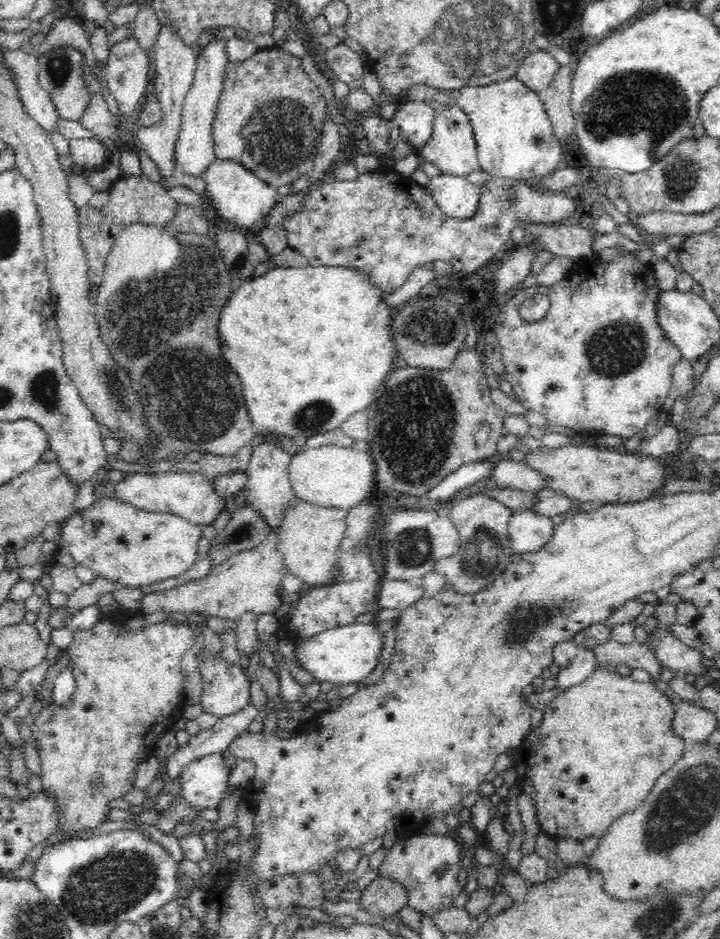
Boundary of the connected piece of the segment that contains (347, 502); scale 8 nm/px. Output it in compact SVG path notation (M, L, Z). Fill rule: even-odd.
M337 444L307 447L296 452L291 458L289 478L298 498L316 506L347 511L367 499L373 493L372 488L377 486L374 462L368 452L360 452L358 446Z

